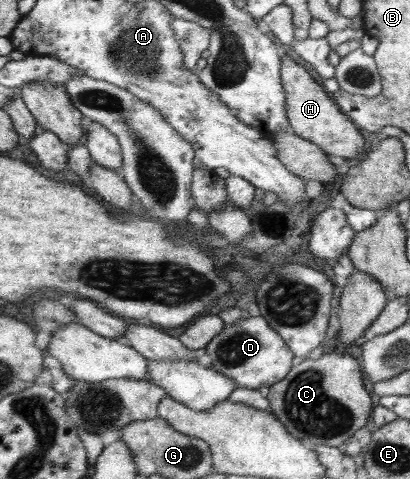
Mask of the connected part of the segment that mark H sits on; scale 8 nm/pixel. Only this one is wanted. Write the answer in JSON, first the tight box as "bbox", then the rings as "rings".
{"bbox":[280,54,365,159],"rings":[[[287,54],[281,58],[280,77],[286,93],[286,115],[290,128],[296,135],[315,143],[326,155],[354,159],[365,152],[364,137],[357,125],[340,111],[323,86]]]}

